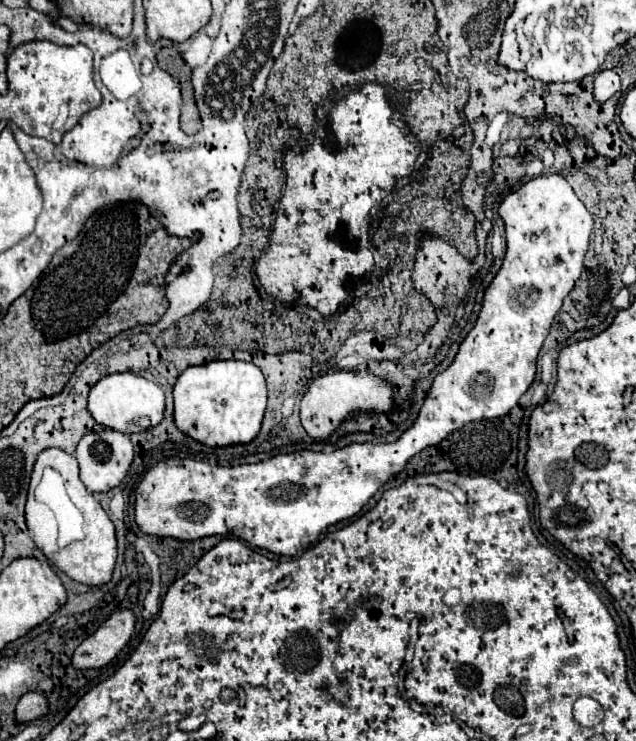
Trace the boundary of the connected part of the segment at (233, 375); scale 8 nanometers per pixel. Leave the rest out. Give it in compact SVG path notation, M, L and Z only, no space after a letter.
M215 360L201 366L189 366L173 388L175 424L193 440L207 446L249 444L257 438L267 408L267 386L263 372L251 362Z

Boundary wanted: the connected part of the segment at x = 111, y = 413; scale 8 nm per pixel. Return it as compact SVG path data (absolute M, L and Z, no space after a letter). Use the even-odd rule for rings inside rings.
M123 372L123 374L109 374L101 378L89 392L89 412L95 418L97 424L119 430L123 434L133 434L135 432L135 422L143 416L151 420L151 426L157 426L163 420L165 412L165 394L163 390L137 374Z

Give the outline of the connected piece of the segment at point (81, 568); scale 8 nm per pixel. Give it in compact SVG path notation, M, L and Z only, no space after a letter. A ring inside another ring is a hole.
M47 448L47 450L43 450L43 452L39 454L37 462L35 462L35 468L33 468L31 478L33 478L33 484L31 484L29 498L27 498L27 506L25 506L25 518L27 518L29 536L31 536L31 540L35 542L35 546L51 560L51 564L55 564L59 570L63 570L63 572L65 572L69 578L73 578L75 582L81 582L81 584L87 584L87 586L101 586L101 584L107 584L107 582L111 580L111 574L113 574L113 568L115 568L115 562L117 562L115 526L113 526L113 522L109 520L107 512L101 508L101 504L93 498L93 494L91 494L91 492L85 488L85 484L81 482L81 478L79 478L79 464L77 464L75 456L71 456L71 454L67 454L67 452L59 450L59 448ZM45 466L51 466L53 470L57 470L57 472L65 478L67 494L73 498L73 504L75 504L77 508L81 508L81 512L83 512L83 516L85 516L85 538L79 540L79 542L71 542L71 544L65 546L65 548L59 548L59 544L57 544L57 530L55 530L55 528L47 528L47 522L43 522L43 512L39 512L39 502L35 502L35 498L33 498L33 494L31 494L35 482L37 482L37 480L41 478L41 474L43 474L43 468L45 468Z

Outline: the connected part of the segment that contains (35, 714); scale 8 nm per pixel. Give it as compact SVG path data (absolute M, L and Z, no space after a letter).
M27 692L17 704L17 720L31 722L49 714L49 700L41 692Z

